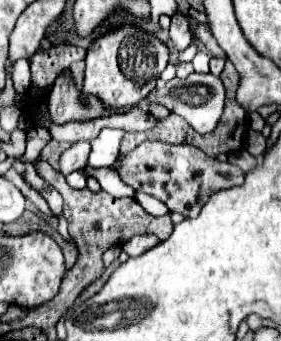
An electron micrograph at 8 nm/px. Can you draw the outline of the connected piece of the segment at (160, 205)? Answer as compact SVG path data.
M138 192L134 198L138 200L138 204L140 204L150 216L164 216L164 214L168 212L168 208L164 206L164 202L160 202L160 200L144 194L144 192Z

